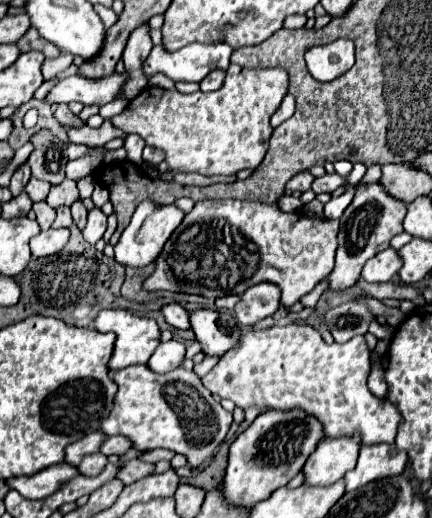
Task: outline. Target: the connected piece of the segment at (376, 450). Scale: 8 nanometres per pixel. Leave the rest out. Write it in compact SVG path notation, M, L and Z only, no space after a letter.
M388 444L362 446L356 468L344 476L346 492L352 492L372 480L402 474L406 468L406 462L408 462L406 452L396 450L394 446L388 446Z

